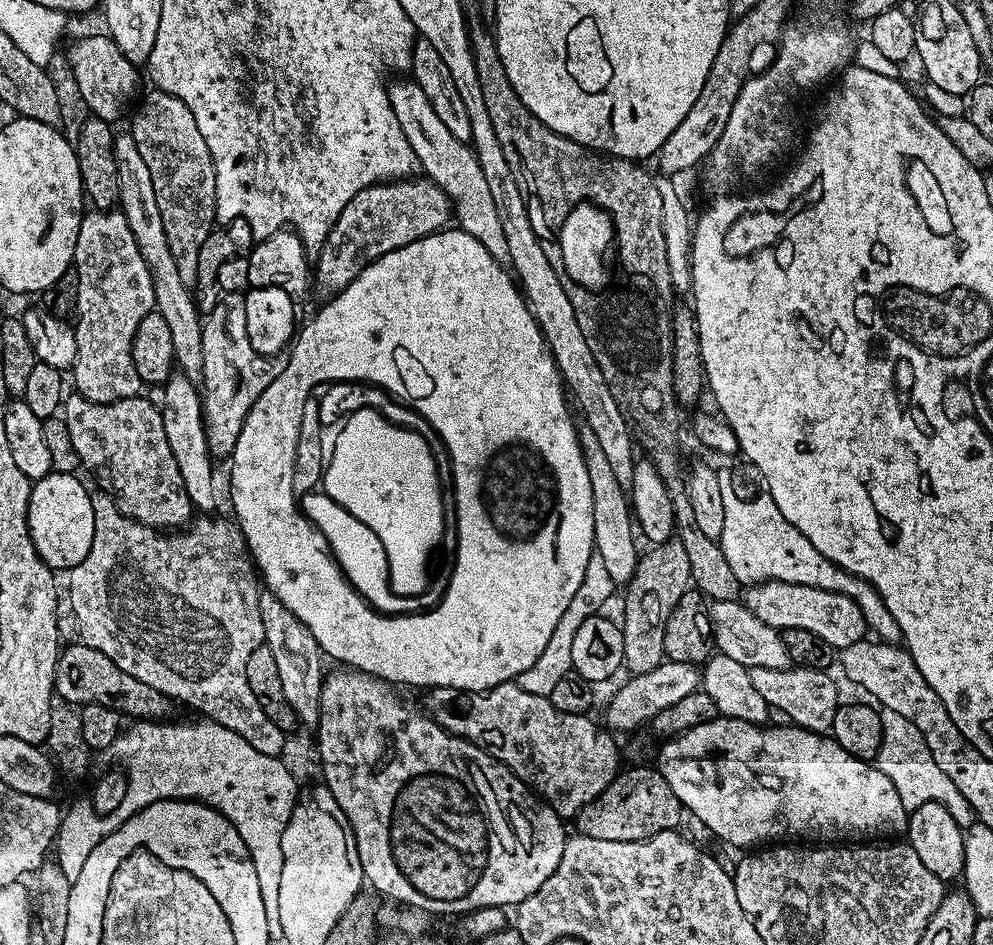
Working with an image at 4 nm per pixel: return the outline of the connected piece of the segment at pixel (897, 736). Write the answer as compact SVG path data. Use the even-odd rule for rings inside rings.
M883 709L880 712L882 722L882 746L878 750L875 758L876 767L894 782L894 790L898 790L898 798L902 798L902 806L909 810L922 806L926 802L938 802L954 814L954 822L958 822L960 827L967 830L977 823L976 811L962 798L962 790L946 778L946 773L938 767L938 762L934 762L934 754L930 754L930 746L926 746L926 738L910 722L910 718L902 718L902 714L894 714L890 709Z

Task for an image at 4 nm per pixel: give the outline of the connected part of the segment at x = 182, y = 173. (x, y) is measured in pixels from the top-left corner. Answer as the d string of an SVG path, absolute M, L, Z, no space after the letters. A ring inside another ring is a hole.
M154 88L142 100L133 120L130 135L138 147L142 162L149 167L150 180L157 199L158 212L165 227L166 242L169 243L171 258L176 263L178 276L185 287L196 285L199 251L203 242L214 230L216 224L217 176L214 174L213 158L207 149L206 140L199 133L198 122L180 98Z

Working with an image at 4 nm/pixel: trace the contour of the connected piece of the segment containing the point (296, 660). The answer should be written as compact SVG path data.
M267 590L260 593L260 617L264 627L264 638L274 653L274 663L278 666L278 678L282 678L282 694L286 702L296 711L297 721L301 725L315 726L320 722L320 699L325 673L320 672L322 653L314 634L282 602L276 595Z

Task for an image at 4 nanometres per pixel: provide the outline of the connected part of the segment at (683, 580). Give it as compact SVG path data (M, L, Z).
M673 538L649 547L649 552L639 557L631 580L624 592L624 620L622 619L622 650L624 651L624 668L631 675L646 674L646 670L654 670L663 664L666 657L666 622L670 622L670 614L674 614L674 606L690 590L692 575L690 574L690 554L686 554L686 546L682 546L679 538Z

